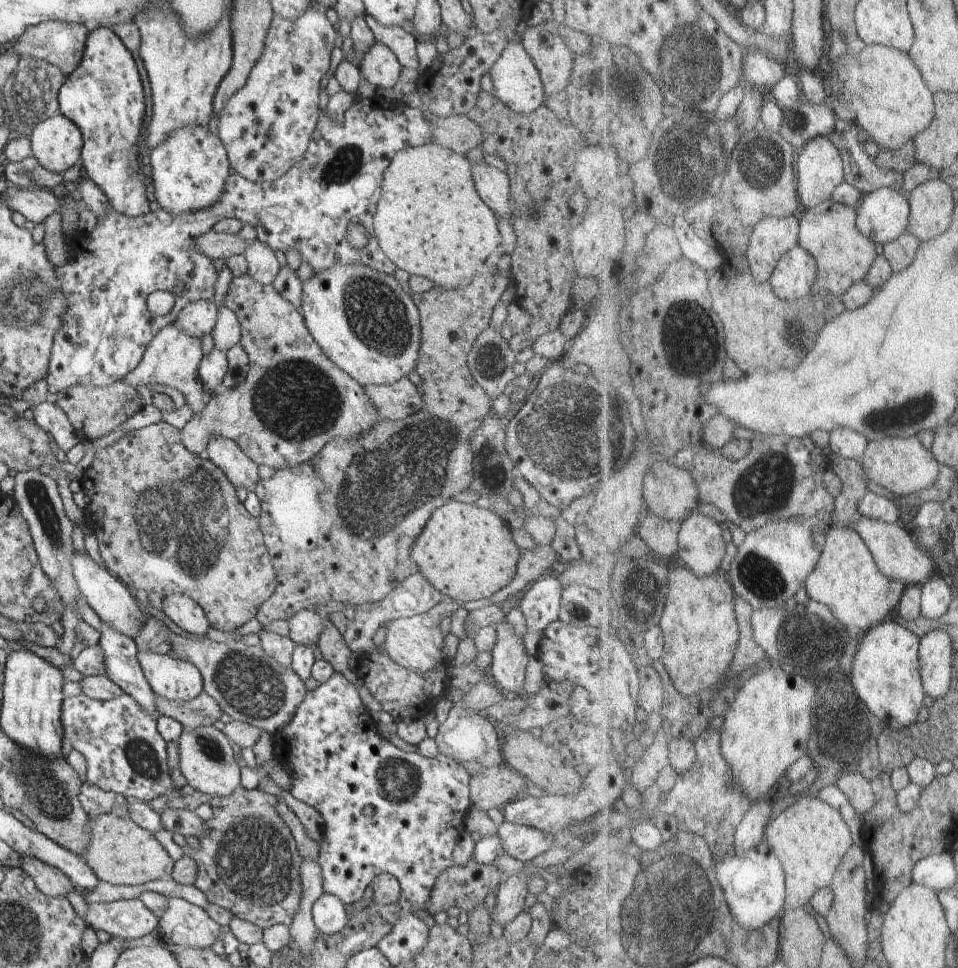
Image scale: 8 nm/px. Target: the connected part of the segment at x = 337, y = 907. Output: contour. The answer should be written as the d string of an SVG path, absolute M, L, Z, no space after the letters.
M323 892L312 905L314 924L322 936L340 932L348 922L349 914L338 896Z

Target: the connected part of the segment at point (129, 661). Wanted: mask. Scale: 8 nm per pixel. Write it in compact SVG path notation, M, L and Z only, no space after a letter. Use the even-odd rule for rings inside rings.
M103 623L99 646L102 648L106 674L128 693L156 722L162 716L155 705L158 696L147 683L139 660L138 644Z

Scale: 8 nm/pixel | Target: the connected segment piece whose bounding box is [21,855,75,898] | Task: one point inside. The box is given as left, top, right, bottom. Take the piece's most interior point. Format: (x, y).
(51, 881)

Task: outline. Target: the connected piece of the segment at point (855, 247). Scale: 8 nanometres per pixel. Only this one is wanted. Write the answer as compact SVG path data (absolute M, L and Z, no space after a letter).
M833 198L802 212L801 245L816 256L821 270L814 290L816 294L844 296L853 286L867 280L882 254L880 244L866 236L859 227L860 215L857 207L839 203Z

